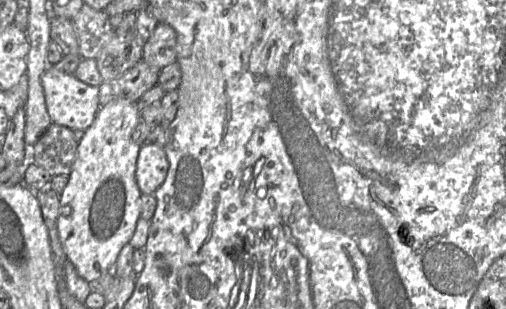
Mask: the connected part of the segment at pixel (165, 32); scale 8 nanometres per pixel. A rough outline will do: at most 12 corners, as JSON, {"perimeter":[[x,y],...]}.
{"perimeter":[[158,23],[142,60],[159,69],[176,62],[177,37]]}

